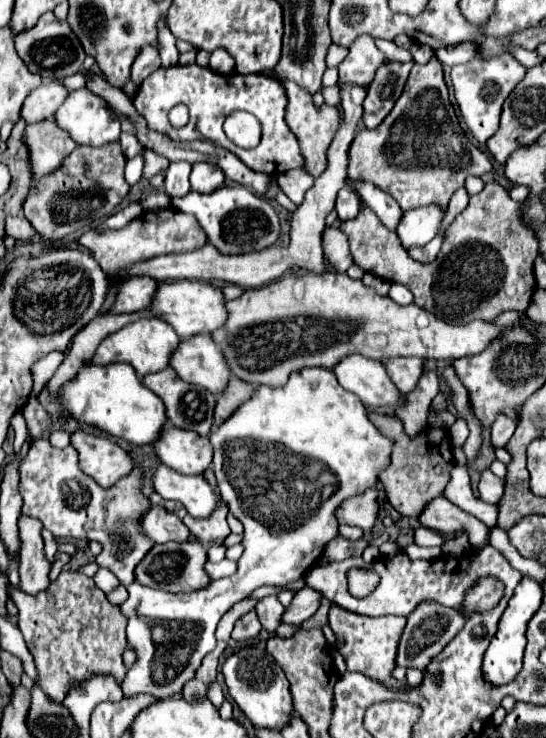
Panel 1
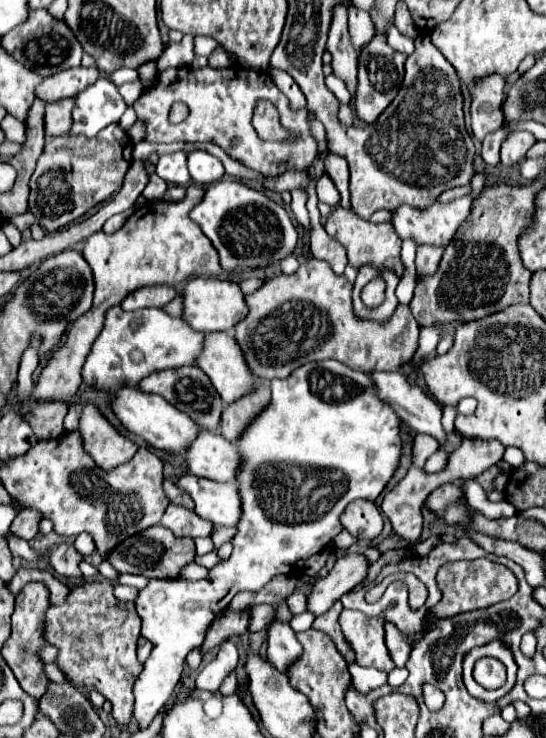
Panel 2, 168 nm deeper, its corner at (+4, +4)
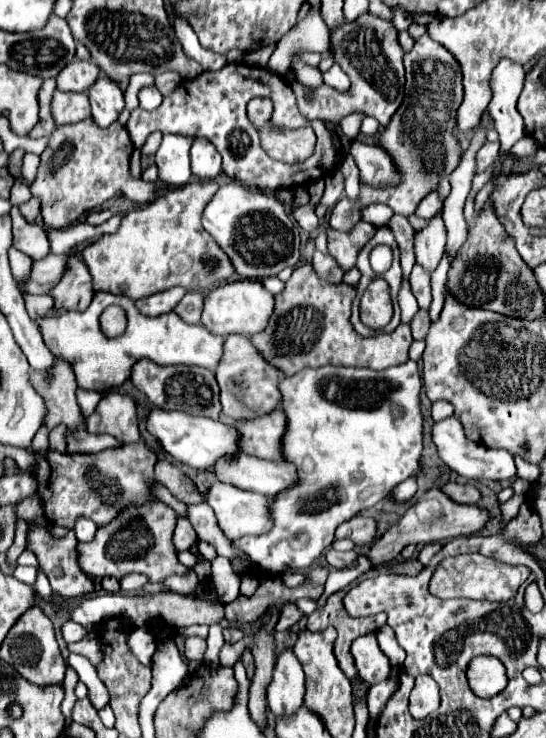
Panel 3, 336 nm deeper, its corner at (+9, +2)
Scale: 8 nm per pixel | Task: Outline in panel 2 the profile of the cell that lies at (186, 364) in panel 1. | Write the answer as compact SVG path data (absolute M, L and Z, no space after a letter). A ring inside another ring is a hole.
M227 331L225 333L207 333L205 349L203 349L197 365L211 377L211 383L215 385L215 389L221 395L223 403L227 403L227 405L231 401L237 401L239 397L245 397L247 393L251 393L251 389L255 389L257 377L251 373L251 369L247 369L243 349L235 341L233 333L227 333Z

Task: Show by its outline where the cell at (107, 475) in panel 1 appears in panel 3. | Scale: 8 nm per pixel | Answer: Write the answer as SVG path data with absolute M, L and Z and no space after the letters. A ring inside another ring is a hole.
M110 393L100 399L96 411L86 419L88 433L106 433L120 441L120 445L130 445L140 439L136 425L136 405L128 395Z

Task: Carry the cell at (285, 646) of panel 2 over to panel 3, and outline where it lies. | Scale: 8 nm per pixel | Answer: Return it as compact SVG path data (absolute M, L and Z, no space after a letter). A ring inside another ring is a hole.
M286 647L276 655L272 681L268 685L270 711L278 715L292 715L304 697L304 673L294 651Z

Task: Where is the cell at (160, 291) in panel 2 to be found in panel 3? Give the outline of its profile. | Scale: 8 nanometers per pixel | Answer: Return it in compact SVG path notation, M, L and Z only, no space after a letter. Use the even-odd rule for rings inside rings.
M172 287L168 291L160 291L160 293L154 293L154 295L148 295L144 299L138 299L136 301L136 309L142 313L142 315L148 315L148 317L154 317L154 315L162 315L166 311L172 311L178 301L182 299L182 295L186 293L186 289L182 287Z

